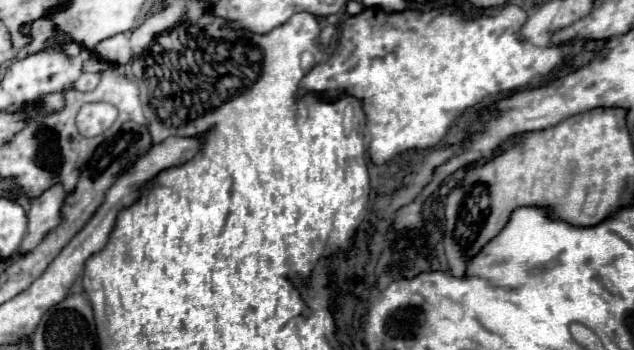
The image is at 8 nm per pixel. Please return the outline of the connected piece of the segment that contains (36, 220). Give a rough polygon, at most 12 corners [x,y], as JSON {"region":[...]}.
{"region":[[52,185],[28,211],[20,255],[32,251],[56,225],[68,193]]}

